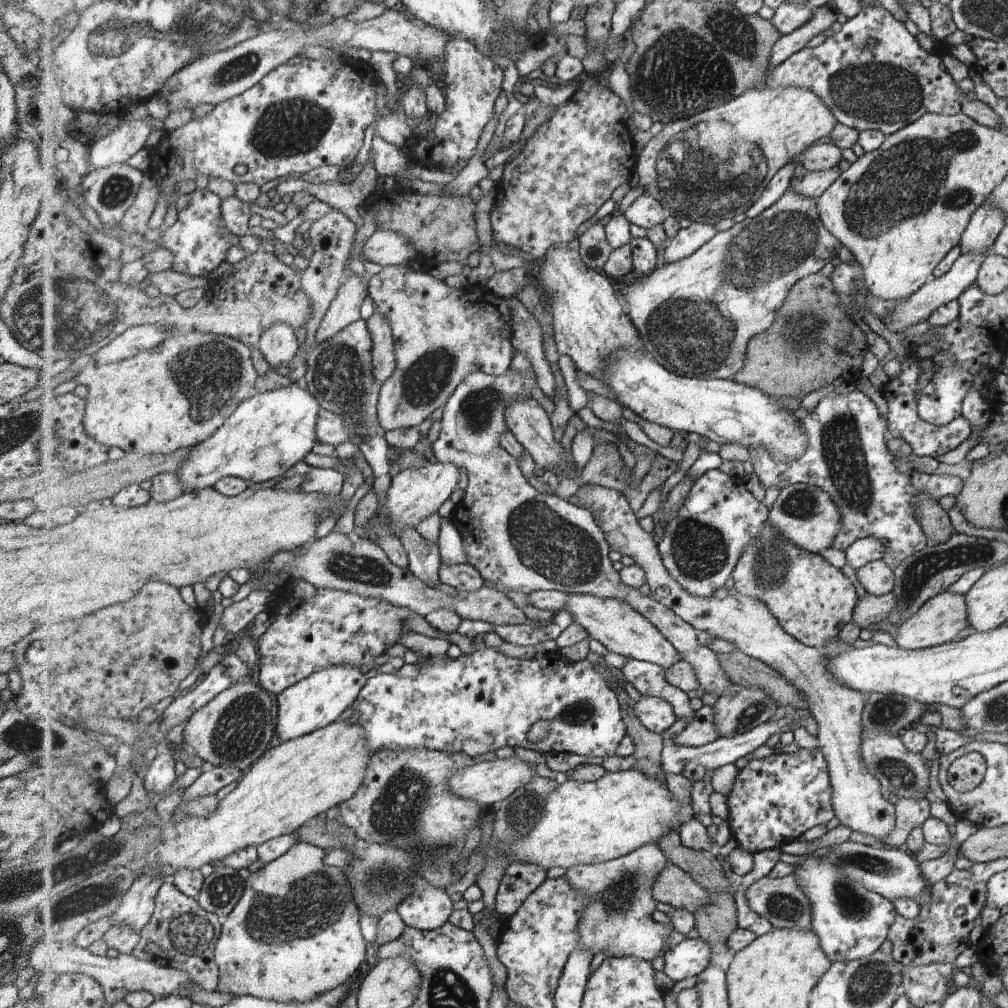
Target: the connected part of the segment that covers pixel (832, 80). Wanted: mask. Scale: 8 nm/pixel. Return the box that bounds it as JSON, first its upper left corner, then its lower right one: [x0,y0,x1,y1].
[765,8,960,135]

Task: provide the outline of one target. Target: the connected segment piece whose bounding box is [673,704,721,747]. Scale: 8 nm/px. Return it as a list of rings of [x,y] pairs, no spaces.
[[[715,704],[703,705],[685,730],[675,736],[673,744],[701,747],[721,738],[715,722]]]

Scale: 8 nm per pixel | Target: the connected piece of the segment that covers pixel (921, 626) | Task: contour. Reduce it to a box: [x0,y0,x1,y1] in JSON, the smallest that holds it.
[894,591,969,650]

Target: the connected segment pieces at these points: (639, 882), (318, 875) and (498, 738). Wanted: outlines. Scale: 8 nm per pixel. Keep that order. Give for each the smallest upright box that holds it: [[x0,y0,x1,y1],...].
[[564,843,672,961],[215,841,367,1004],[352,645,627,760]]

